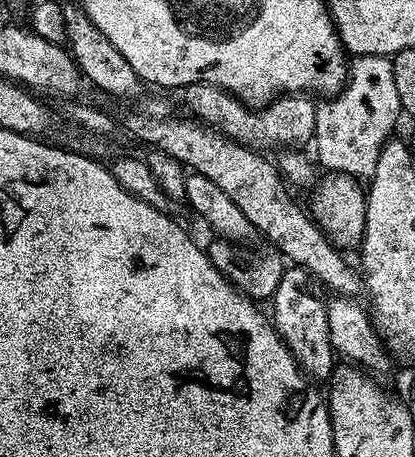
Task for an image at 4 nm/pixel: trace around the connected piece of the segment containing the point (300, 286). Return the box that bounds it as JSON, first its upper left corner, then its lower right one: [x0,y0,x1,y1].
[271,265,335,381]

